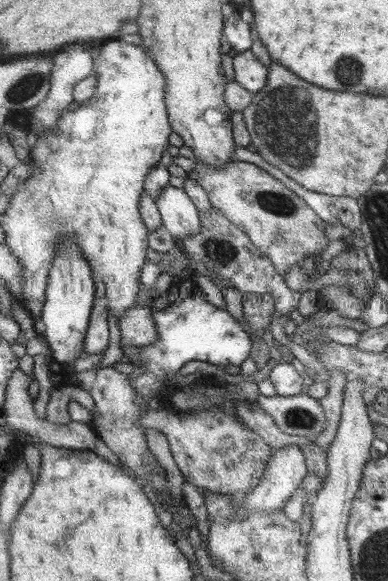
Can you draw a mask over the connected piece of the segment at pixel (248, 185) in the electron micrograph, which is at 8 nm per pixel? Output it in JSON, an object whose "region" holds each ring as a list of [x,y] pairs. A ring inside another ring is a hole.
{"region":[[[232,161],[225,168],[211,168],[198,162],[195,171],[198,172],[195,180],[207,191],[212,206],[223,211],[233,224],[243,229],[255,248],[259,248],[259,252],[275,265],[279,273],[284,276],[290,268],[301,266],[305,257],[319,258],[317,265],[319,264],[321,254],[329,245],[325,235],[326,222],[284,182],[260,166],[243,161]]]}

